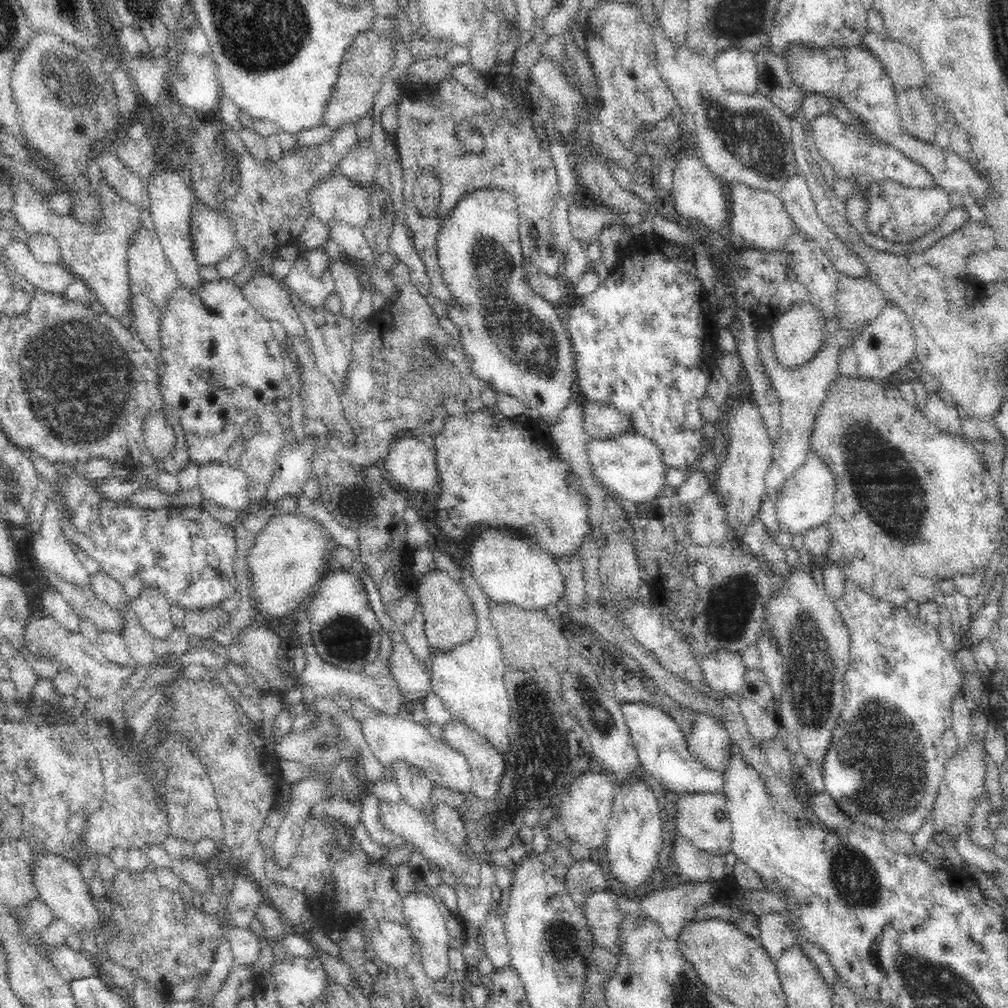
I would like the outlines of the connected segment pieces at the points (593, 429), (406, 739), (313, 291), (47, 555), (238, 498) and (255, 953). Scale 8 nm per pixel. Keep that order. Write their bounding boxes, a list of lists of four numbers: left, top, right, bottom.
[[582,401,633,439],[362,714,473,792],[282,254,335,311],[30,502,92,588],[198,462,257,515],[224,922,260,968]]

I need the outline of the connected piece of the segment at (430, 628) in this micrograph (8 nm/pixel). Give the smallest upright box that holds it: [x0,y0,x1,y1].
[416,570,477,653]

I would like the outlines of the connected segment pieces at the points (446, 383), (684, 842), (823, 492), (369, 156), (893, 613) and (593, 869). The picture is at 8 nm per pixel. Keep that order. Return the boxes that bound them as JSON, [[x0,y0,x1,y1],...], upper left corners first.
[[324,283,494,466],[674,834,739,882],[774,451,836,535],[336,142,378,188],[822,580,961,834],[567,860,605,909]]

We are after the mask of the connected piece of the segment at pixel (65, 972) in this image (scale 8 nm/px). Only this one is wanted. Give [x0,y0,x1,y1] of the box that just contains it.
[37,944,103,983]

